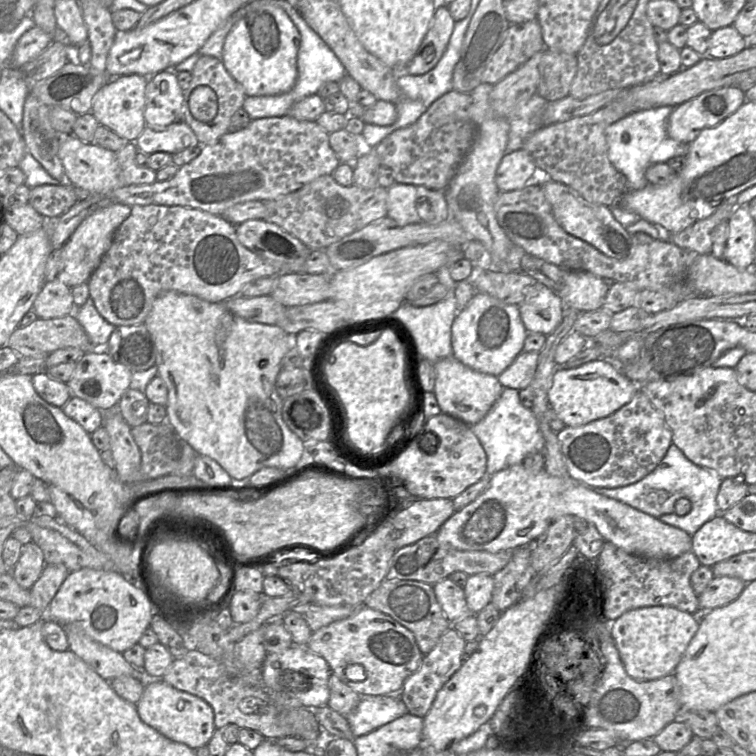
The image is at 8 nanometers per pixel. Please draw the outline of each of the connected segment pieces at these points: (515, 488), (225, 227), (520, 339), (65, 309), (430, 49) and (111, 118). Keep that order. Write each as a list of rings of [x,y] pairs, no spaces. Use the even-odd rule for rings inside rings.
[[[522,463],[494,474],[489,487],[476,500],[456,511],[436,532],[436,537],[440,543],[446,543],[460,551],[497,553],[502,550],[516,550],[534,543],[553,522],[564,515],[579,517],[593,523],[605,541],[632,555],[650,559],[674,559],[692,551],[692,536],[685,531],[663,523],[659,518],[627,504],[603,496],[571,477],[551,476],[545,470],[533,472]]]
[[[134,205],[87,283],[97,311],[106,321],[116,327],[133,326],[144,322],[156,298],[165,292],[194,295],[213,303],[226,302],[240,295],[247,284],[280,274],[273,264],[244,247],[237,238],[236,226],[222,216],[183,206]]]
[[[476,292],[470,303],[458,311],[452,324],[453,356],[475,371],[498,377],[524,351],[528,334],[521,320],[519,306]]]
[[[57,278],[46,282],[32,306],[38,319],[54,319],[73,314],[75,305],[71,289]]]
[[[438,4],[431,26],[413,59],[404,68],[393,70],[408,75],[422,75],[432,70],[447,48],[454,25],[447,6]]]
[[[139,74],[110,78],[94,97],[91,108],[92,114],[99,124],[108,127],[128,142],[135,142],[146,126],[144,112],[147,83],[148,77]]]

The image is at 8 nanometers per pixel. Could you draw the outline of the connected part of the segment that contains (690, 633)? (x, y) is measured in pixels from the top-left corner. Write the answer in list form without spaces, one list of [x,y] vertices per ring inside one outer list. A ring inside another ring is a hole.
[[[670,606],[630,610],[610,624],[610,633],[627,674],[637,681],[660,679],[674,672],[699,629],[696,615]]]

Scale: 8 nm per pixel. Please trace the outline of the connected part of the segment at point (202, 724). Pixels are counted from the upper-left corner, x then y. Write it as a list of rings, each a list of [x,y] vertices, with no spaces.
[[[165,681],[145,683],[141,699],[136,704],[140,719],[168,739],[195,750],[210,741],[214,731],[213,708],[202,698],[180,691]]]

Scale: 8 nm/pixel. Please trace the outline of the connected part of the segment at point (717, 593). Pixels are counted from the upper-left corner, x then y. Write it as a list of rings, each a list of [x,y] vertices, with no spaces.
[[[714,577],[704,592],[698,596],[701,611],[711,611],[735,601],[746,583],[734,577]]]

